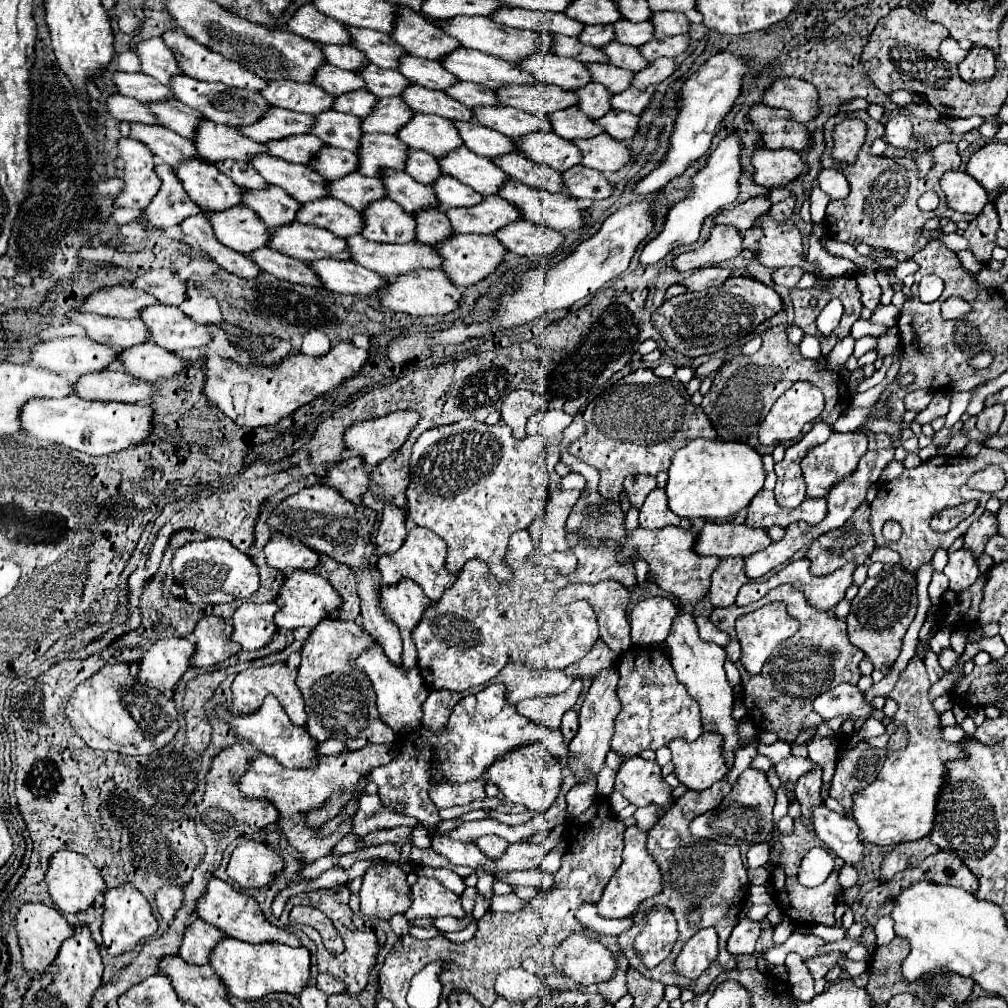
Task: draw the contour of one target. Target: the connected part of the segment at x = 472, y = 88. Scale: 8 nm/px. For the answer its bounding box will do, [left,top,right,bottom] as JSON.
[445,81,499,107]

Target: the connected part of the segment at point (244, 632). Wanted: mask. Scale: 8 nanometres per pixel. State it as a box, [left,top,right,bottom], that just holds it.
[233,603,277,649]

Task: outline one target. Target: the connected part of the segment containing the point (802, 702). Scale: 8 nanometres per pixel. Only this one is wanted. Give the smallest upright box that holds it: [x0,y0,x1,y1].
[709,585,865,743]

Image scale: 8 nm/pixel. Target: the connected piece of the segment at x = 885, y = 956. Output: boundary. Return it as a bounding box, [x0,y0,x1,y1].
[865,937,907,1007]

